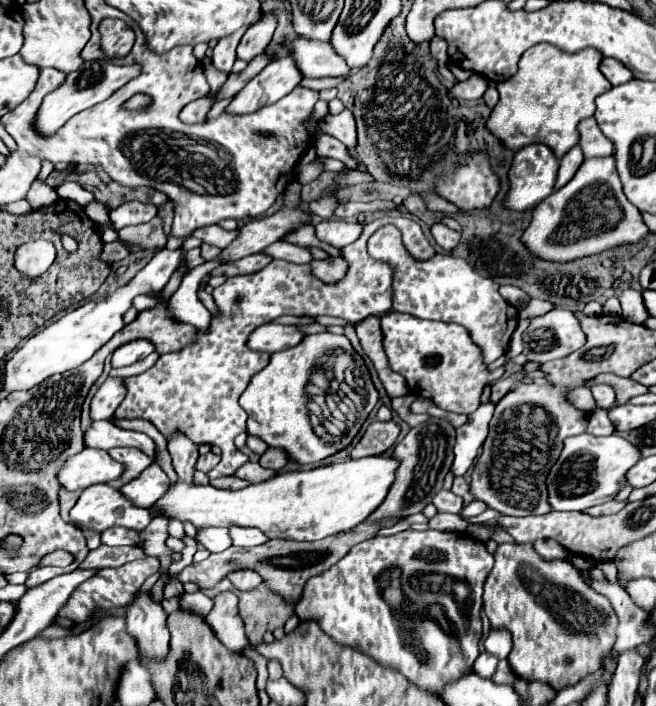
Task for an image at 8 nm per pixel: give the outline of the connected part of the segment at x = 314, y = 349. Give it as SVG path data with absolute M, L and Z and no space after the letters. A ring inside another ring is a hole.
M331 332L305 336L305 340L301 344L297 344L295 348L271 354L271 362L251 378L247 390L239 398L241 408L249 416L247 434L261 438L269 448L285 450L289 460L293 460L297 464L319 462L319 460L323 460L327 456L333 456L333 454L337 454L337 452L346 448L358 434L362 424L378 401L379 393L371 380L363 359L355 352L351 342L347 340L347 336L337 336L337 334L331 334ZM337 348L352 355L356 361L356 366L362 372L361 377L365 382L366 402L361 412L362 416L354 422L349 429L349 433L345 434L340 442L325 443L321 442L319 436L315 436L315 432L313 432L313 428L309 424L310 412L307 407L305 386L309 383L311 368L315 366L315 360L319 360L319 356L325 356L329 350L336 350Z

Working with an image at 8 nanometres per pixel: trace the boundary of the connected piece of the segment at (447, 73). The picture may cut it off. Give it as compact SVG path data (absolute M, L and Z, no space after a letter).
M434 36L430 41L430 54L437 60L437 71L444 81L455 85L458 80L446 66L449 60L447 48L447 42L437 36Z

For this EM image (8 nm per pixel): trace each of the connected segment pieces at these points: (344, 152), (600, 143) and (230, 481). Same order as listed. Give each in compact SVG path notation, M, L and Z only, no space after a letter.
M325 133L316 139L315 149L317 156L337 159L343 162L347 167L348 164L353 164L353 170L356 170L361 164L349 156L348 149L342 142Z
M585 118L579 124L579 132L581 132L579 146L583 148L585 158L611 156L613 154L613 144L611 144L611 140L607 140L607 136L603 136L603 132L599 132L595 118Z
M225 476L225 478L211 480L211 486L215 486L215 488L231 488L231 490L245 488L247 484L249 484L247 480L239 480L239 478L235 478L235 476Z

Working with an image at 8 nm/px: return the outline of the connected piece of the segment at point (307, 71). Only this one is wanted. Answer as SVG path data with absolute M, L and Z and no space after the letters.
M299 38L289 44L289 50L293 52L299 70L307 78L349 78L345 60L329 44Z

